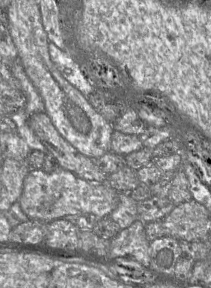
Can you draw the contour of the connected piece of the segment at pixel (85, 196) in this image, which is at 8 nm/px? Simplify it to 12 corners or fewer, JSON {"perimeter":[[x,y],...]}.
{"perimeter":[[60,167],[30,169],[18,202],[43,223],[109,217],[119,192]]}

